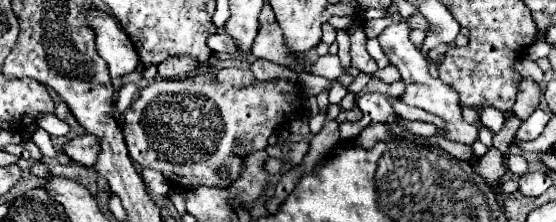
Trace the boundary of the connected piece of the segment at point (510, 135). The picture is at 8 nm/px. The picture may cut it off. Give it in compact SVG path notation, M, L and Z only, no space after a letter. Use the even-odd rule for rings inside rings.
M510 116L504 120L504 126L498 130L498 132L492 132L492 144L500 150L500 152L506 152L514 140L514 134L520 126L520 118L518 116Z

